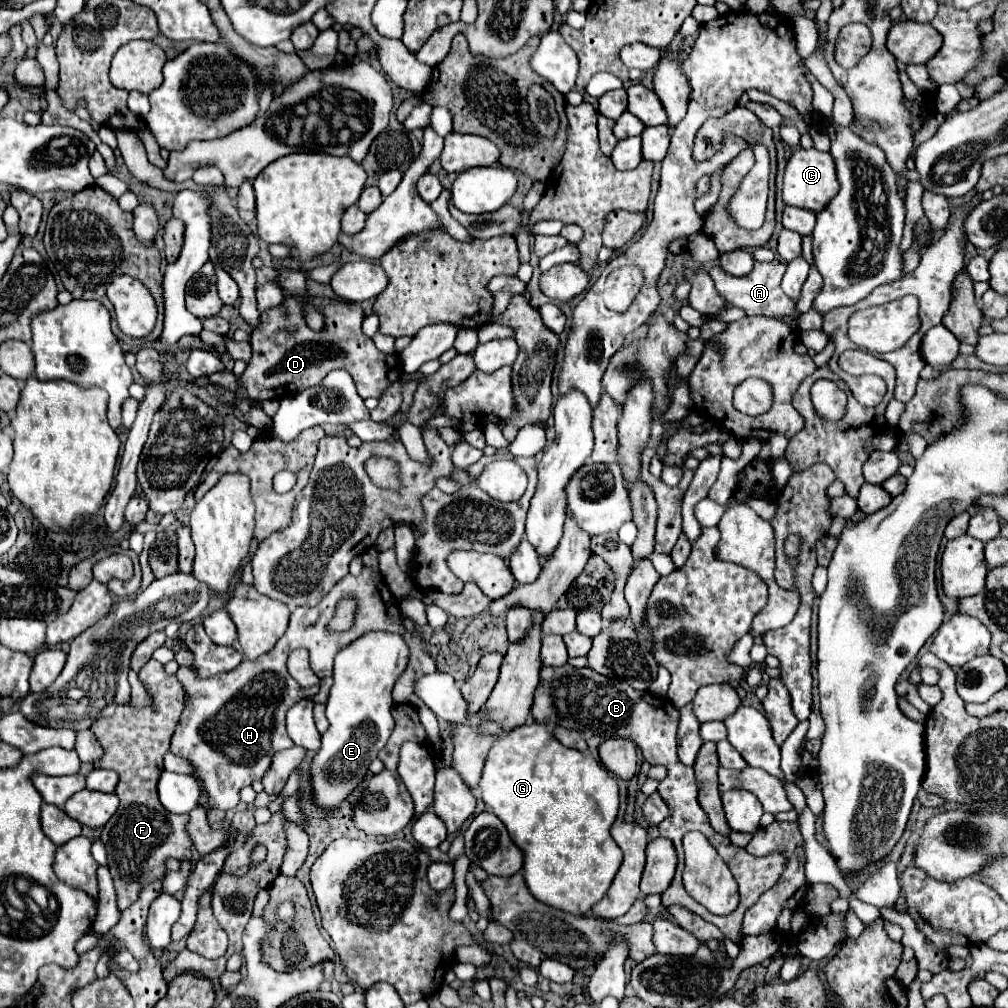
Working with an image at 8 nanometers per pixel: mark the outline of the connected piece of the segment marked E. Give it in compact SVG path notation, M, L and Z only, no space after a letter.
M370 633L360 639L356 639L352 645L344 647L336 659L334 659L334 685L330 689L330 697L326 703L326 717L330 721L328 731L322 735L322 745L312 757L310 763L310 791L314 805L332 815L340 809L340 805L346 801L346 797L370 775L368 765L378 757L378 751L386 745L392 729L392 687L398 677L398 673L404 671L408 659L408 647L398 635L388 633Z

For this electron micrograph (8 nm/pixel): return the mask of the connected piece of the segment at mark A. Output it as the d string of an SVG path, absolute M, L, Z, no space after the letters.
M778 259L770 261L770 263L760 263L756 261L754 263L754 269L744 275L744 277L732 277L728 275L726 271L722 271L718 265L714 265L710 269L710 277L714 281L714 287L716 291L724 297L724 301L732 307L738 307L742 309L748 317L752 315L766 315L766 317L784 317L784 315L790 315L794 309L796 309L796 301L792 301L780 287L782 283L782 277L784 277L784 271L786 271L786 265Z

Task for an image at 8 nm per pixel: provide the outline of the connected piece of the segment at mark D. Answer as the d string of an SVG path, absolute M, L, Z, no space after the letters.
M286 297L284 313L280 307L268 309L260 315L260 323L252 331L250 339L256 339L256 345L252 345L252 359L242 375L234 375L232 371L214 373L208 377L210 383L220 383L222 387L230 389L232 393L238 393L238 389L246 389L246 397L250 401L266 401L266 399L282 399L282 395L294 395L298 391L316 387L322 383L322 379L334 371L344 369L352 375L358 395L362 399L368 397L380 397L384 387L392 383L392 369L388 369L386 359L388 355L380 353L374 347L374 341L364 337L360 325L364 319L364 311L356 303L348 303L342 299L316 299L310 297L320 311L326 317L326 327L322 333L314 333L306 327L302 305Z

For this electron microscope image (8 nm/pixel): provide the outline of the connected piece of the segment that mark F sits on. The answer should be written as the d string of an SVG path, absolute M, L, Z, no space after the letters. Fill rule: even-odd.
M150 659L138 675L142 683L148 683L148 691L154 695L152 707L134 709L118 705L112 717L96 719L92 725L92 733L104 747L104 757L100 763L94 763L94 767L108 767L120 775L114 791L120 797L120 807L118 813L104 825L100 835L108 853L108 869L114 879L120 911L138 899L144 885L164 879L168 857L178 861L190 861L192 857L192 843L184 831L188 815L164 811L156 799L156 779L164 769L162 757L170 749L170 737L184 709L184 689L178 679L174 675L166 675L162 663L154 659ZM142 761L152 761L152 765L142 765Z

